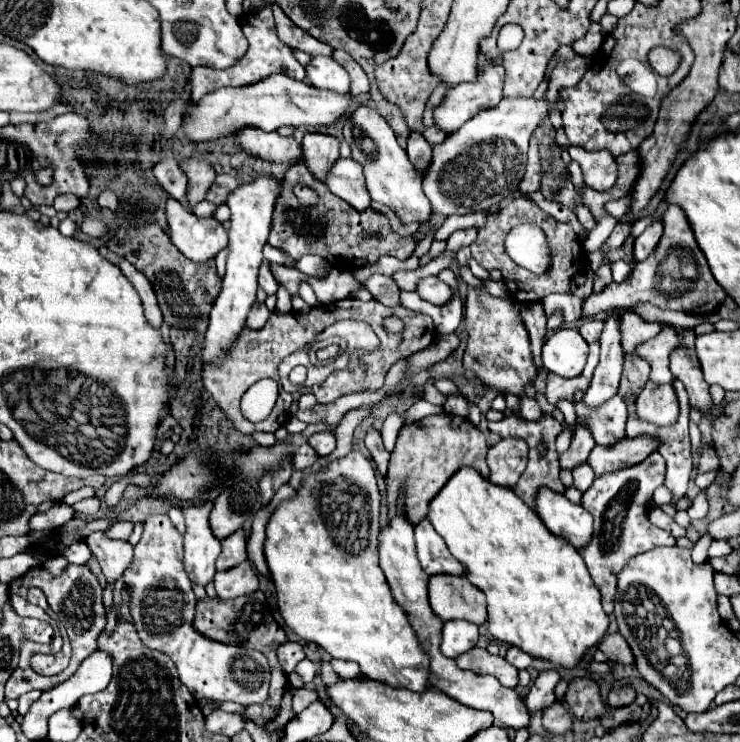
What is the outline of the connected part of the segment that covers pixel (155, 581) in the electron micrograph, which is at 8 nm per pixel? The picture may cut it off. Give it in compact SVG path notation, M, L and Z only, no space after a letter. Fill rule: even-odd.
M152 515L144 521L144 533L140 543L134 547L134 561L124 573L124 583L132 589L130 613L146 647L166 653L178 667L182 683L198 699L234 701L242 705L266 703L270 667L260 651L244 649L238 645L224 645L200 637L192 627L196 597L192 583L184 569L184 545L182 535L176 531L168 515Z

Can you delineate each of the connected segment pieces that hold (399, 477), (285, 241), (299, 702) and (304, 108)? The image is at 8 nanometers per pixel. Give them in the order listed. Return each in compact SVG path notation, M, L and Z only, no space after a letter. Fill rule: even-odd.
M440 413L430 415L420 421L414 421L406 427L402 427L396 447L392 451L392 459L388 465L388 513L394 513L396 497L400 493L400 487L406 485L406 515L410 523L418 523L428 513L428 501L442 489L442 485L458 471L462 465L470 465L474 469L480 469L484 477L488 477L488 465L486 465L486 439L482 431L472 425L466 417L458 417L452 413Z
M294 165L294 169L286 171L286 191L282 193L282 199L276 201L268 243L278 249L284 249L294 259L300 259L302 255L312 253L312 255L324 257L334 267L348 269L348 271L360 269L362 265L372 263L382 255L392 255L392 257L404 261L412 255L412 251L416 247L416 241L412 235L400 237L398 233L394 233L386 215L382 215L374 209L356 211L344 199L332 195L326 189L326 185L320 183L316 177L312 177L312 173L304 165ZM298 183L302 183L318 193L318 203L310 205L310 209L304 209L294 195L294 185L298 185ZM304 215L306 215L306 225L294 225L294 223L304 221Z
M300 689L300 691L296 691L294 693L294 705L292 705L292 709L294 709L294 713L298 715L298 713L302 713L310 703L314 703L318 699L318 695L316 695L316 691L310 691L310 689Z
M276 73L254 85L226 87L210 93L210 97L204 97L198 105L188 109L186 135L190 141L198 143L232 135L232 131L242 129L246 125L254 125L264 131L276 131L282 125L330 125L340 115L350 113L350 99L350 93L338 95L334 91L314 89L304 81L296 81L292 77Z

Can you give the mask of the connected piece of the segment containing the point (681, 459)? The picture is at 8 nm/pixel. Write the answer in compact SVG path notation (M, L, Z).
M672 379L676 397L678 397L680 417L672 427L657 427L647 421L640 419L636 414L628 416L626 423L626 435L630 438L638 437L638 435L652 435L660 441L658 445L658 453L666 459L666 481L664 485L672 491L672 503L676 503L678 499L682 499L686 495L688 489L688 481L690 481L690 473L692 473L692 455L690 455L690 435L689 435L689 415L690 405L688 405L688 393L682 383L678 379Z

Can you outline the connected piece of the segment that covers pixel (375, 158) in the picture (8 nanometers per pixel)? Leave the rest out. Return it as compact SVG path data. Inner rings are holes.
M358 107L354 113L350 113L344 119L344 139L352 147L352 157L360 165L364 165L366 185L374 201L380 201L396 211L402 217L402 223L424 223L430 219L430 203L428 197L422 193L422 179L418 177L414 165L408 161L406 151L398 145L392 127L376 109Z

